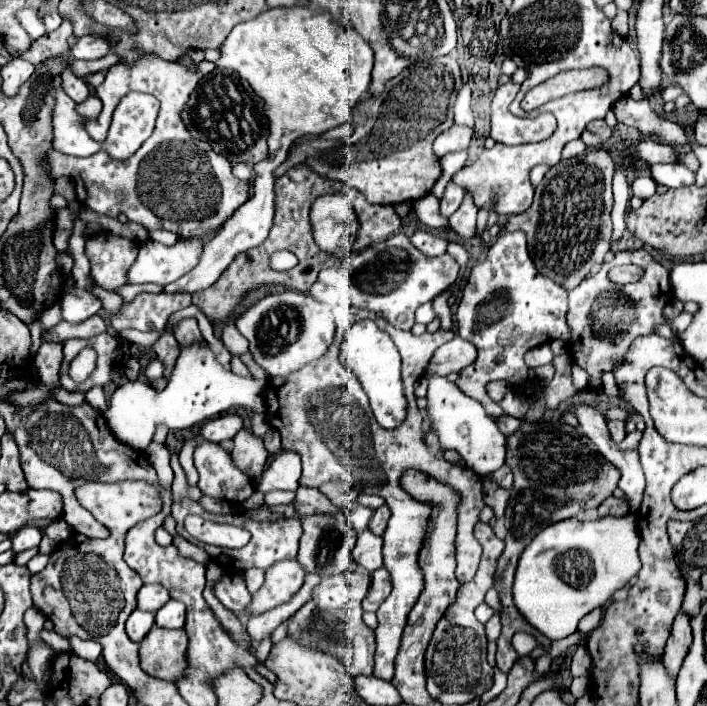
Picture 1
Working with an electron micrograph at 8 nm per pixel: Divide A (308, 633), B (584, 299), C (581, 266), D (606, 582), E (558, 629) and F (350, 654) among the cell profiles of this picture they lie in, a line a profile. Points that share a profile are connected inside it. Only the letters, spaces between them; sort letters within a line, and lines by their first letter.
A F
B
C
D E

